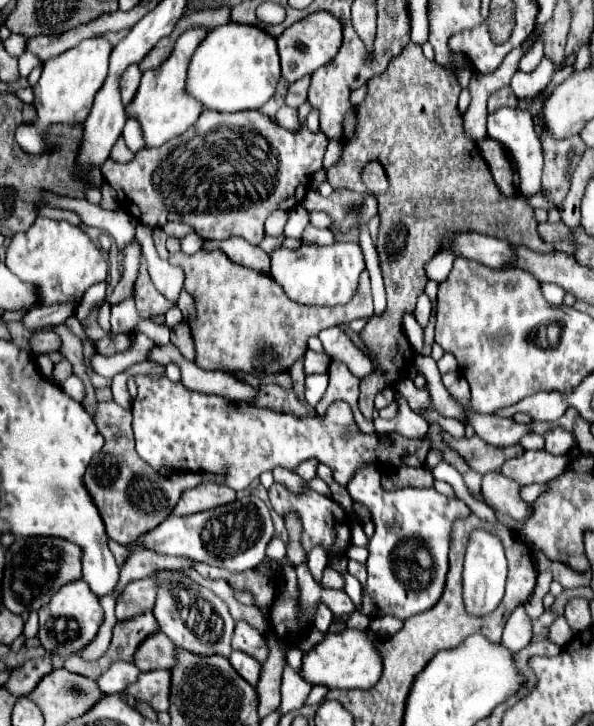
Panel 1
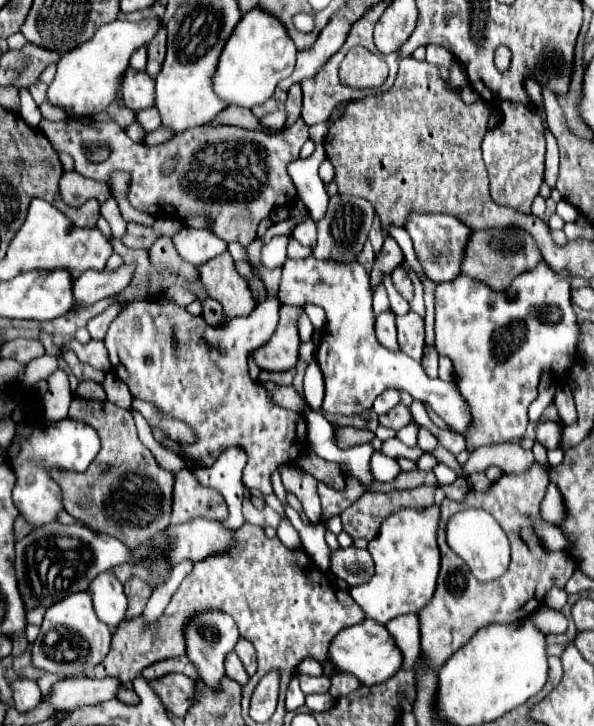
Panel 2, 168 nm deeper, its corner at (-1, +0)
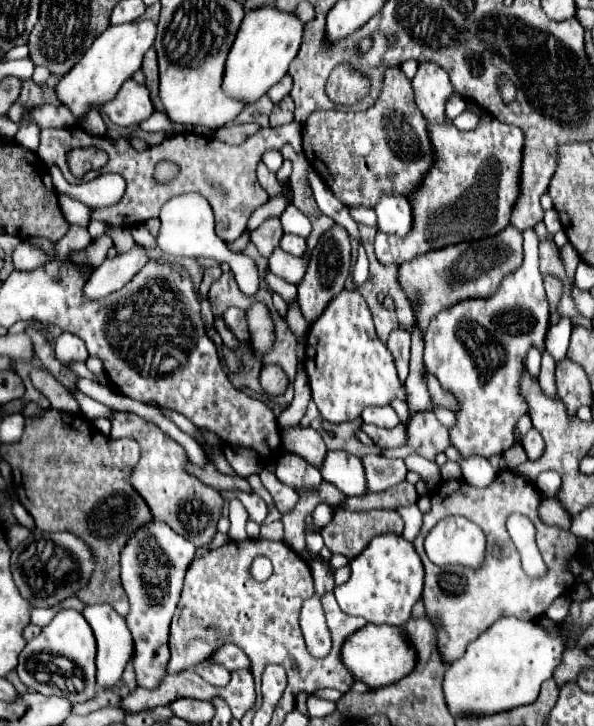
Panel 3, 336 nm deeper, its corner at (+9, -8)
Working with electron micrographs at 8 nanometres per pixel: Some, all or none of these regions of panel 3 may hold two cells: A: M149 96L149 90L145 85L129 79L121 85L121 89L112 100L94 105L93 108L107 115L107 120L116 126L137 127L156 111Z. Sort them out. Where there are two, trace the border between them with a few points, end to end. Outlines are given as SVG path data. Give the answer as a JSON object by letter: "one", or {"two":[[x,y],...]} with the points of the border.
{"A":"one"}

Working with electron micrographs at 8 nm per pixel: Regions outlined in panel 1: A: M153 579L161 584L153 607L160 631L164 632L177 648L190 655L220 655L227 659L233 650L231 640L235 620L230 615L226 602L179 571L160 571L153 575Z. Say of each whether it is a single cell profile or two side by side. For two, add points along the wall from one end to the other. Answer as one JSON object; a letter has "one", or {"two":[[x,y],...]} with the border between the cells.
{"A":"one"}

